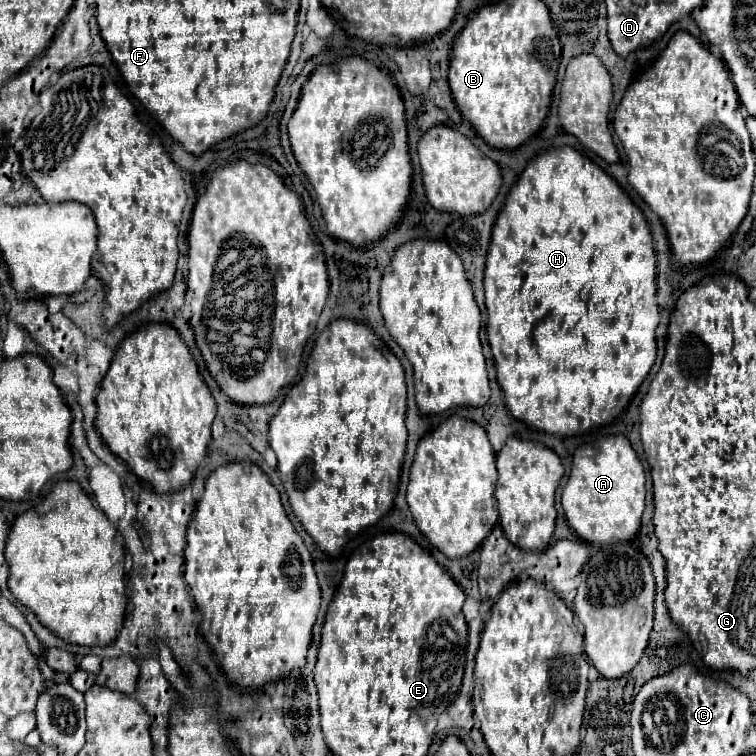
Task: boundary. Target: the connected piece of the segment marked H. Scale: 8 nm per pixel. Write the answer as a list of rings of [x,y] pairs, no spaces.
[[[552,148],[538,154],[522,172],[516,186],[512,186],[502,212],[496,218],[492,240],[486,256],[484,270],[484,290],[486,290],[486,310],[488,310],[488,342],[496,362],[498,384],[504,392],[506,406],[510,414],[528,426],[556,436],[576,436],[590,428],[606,426],[616,420],[628,402],[632,400],[638,386],[646,380],[654,360],[656,360],[656,326],[660,322],[658,302],[656,302],[656,254],[652,244],[652,234],[642,210],[628,198],[628,194],[610,178],[602,168],[598,168],[590,158],[582,156],[574,148]]]

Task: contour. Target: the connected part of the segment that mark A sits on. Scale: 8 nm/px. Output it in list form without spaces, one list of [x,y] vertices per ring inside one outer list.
[[[622,434],[606,436],[594,446],[580,446],[574,452],[572,474],[560,500],[568,526],[588,544],[604,546],[632,540],[640,530],[644,512],[644,482],[644,468]]]

